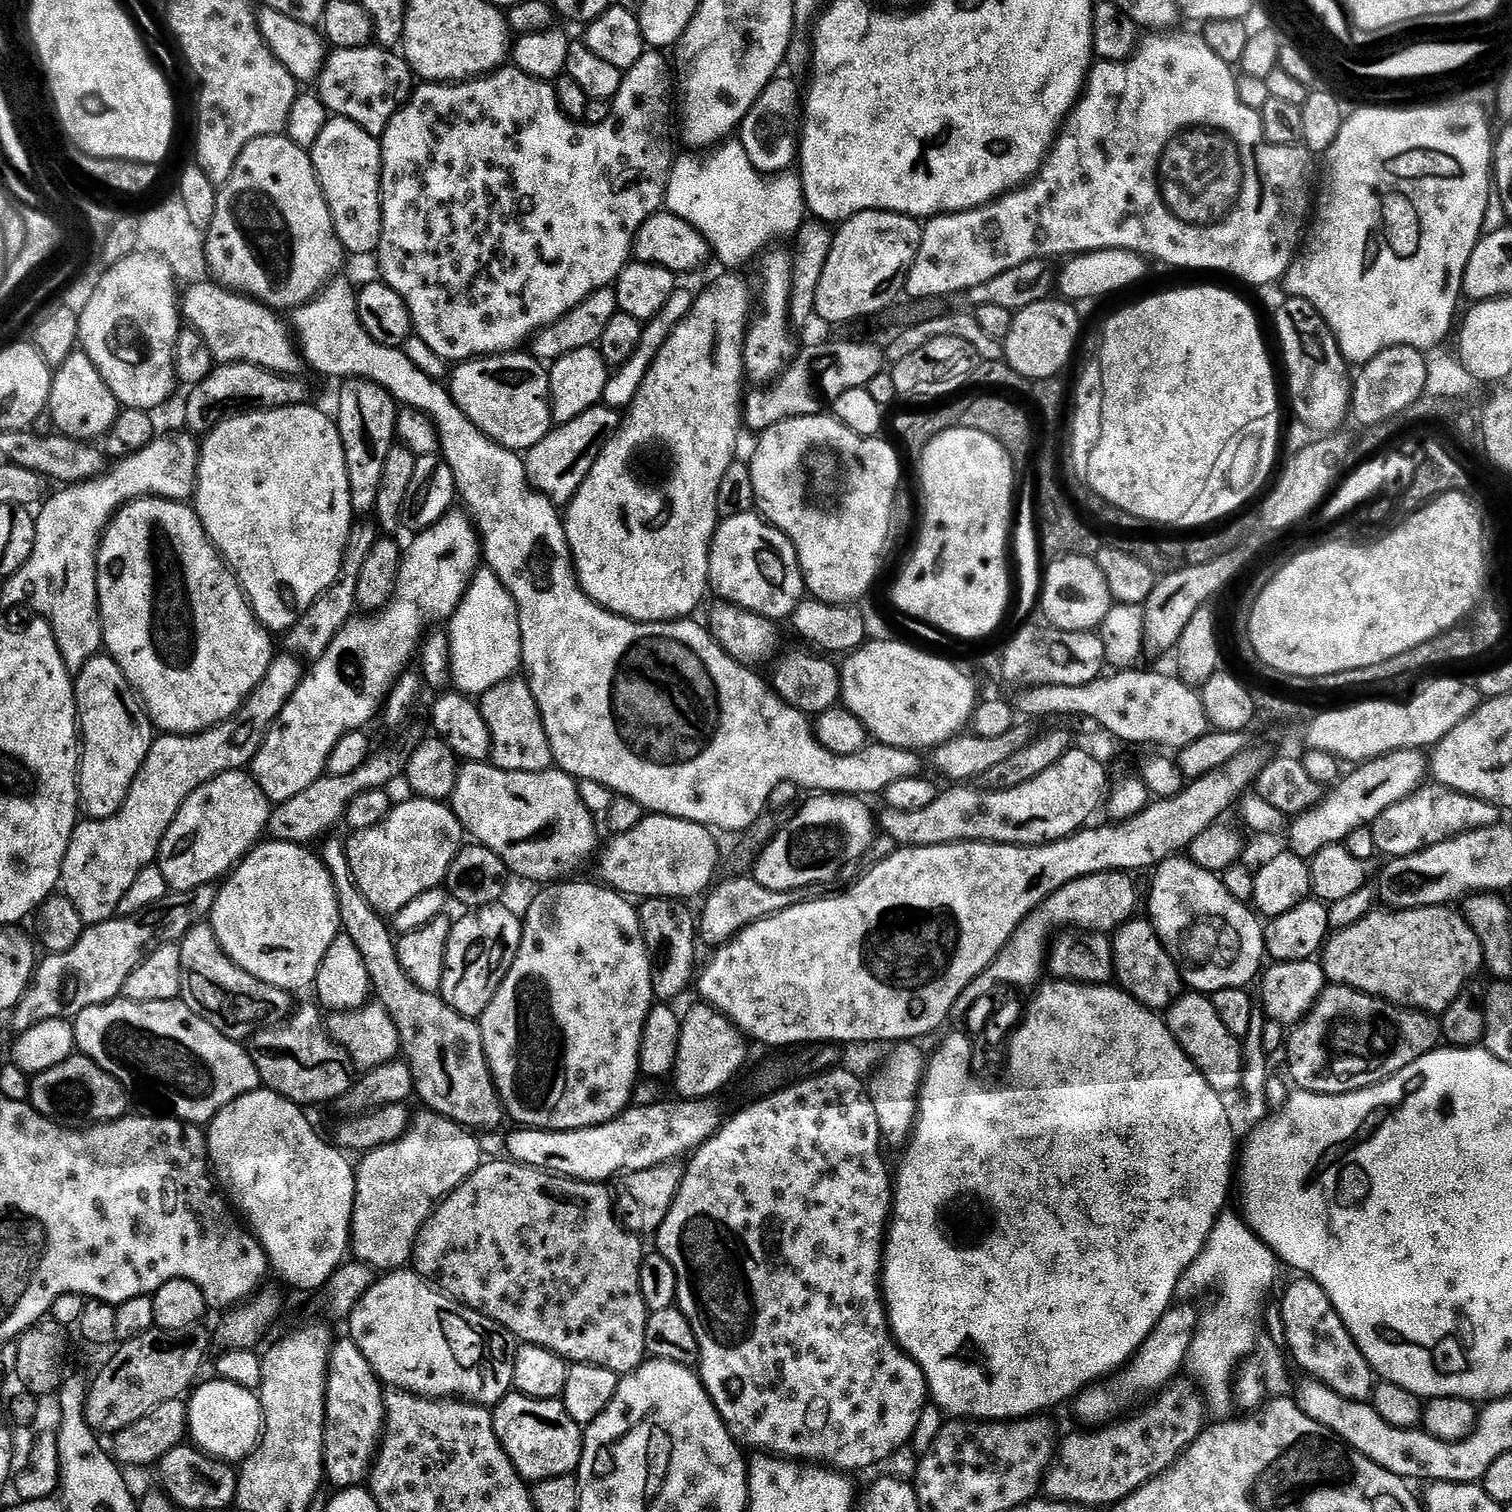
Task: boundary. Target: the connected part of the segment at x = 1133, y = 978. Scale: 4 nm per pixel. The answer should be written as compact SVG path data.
M1133 918L1116 929L1111 937L1114 980L1138 1003L1153 1010L1166 1010L1182 994L1180 969L1147 918Z

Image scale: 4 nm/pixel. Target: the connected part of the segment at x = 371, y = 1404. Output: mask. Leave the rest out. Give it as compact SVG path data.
M350 1338L337 1339L333 1343L332 1351L328 1353L328 1389L326 1390L326 1410L324 1411L324 1474L327 1483L333 1484L333 1489L343 1490L346 1488L355 1488L363 1485L369 1479L372 1471L373 1463L376 1459L377 1451L380 1447L380 1441L384 1434L384 1398L386 1395L385 1385L382 1383L375 1370L370 1366L370 1362L366 1362L366 1354L362 1354L362 1350L358 1350L358 1346Z

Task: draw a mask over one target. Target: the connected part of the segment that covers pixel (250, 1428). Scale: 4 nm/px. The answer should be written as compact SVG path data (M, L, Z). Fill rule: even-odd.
M212 1378L209 1384L202 1384L191 1393L192 1400L187 1401L187 1435L191 1443L213 1460L243 1462L249 1459L259 1448L260 1437L264 1435L264 1411L259 1395L219 1378Z

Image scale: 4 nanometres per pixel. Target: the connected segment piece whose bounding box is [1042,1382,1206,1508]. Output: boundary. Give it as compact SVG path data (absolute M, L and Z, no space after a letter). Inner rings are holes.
M1173 1382L1155 1398L1149 1399L1141 1412L1125 1420L1113 1419L1107 1426L1072 1432L1065 1440L1063 1437L1050 1470L1044 1474L1043 1495L1064 1504L1089 1504L1092 1508L1099 1504L1111 1506L1134 1494L1155 1476L1161 1476L1206 1427L1206 1401L1197 1385L1192 1384Z

